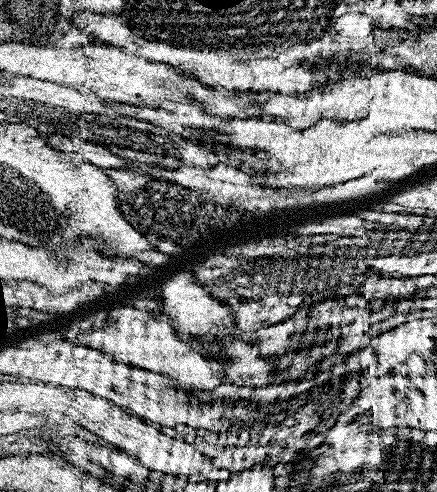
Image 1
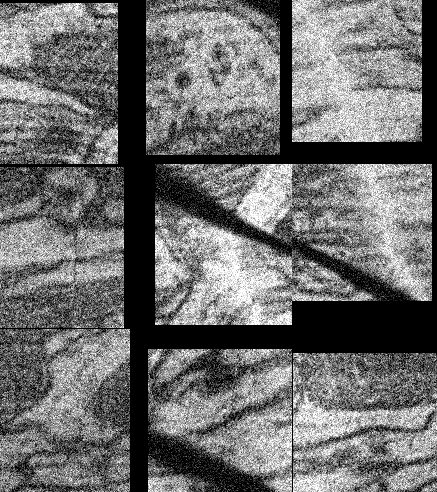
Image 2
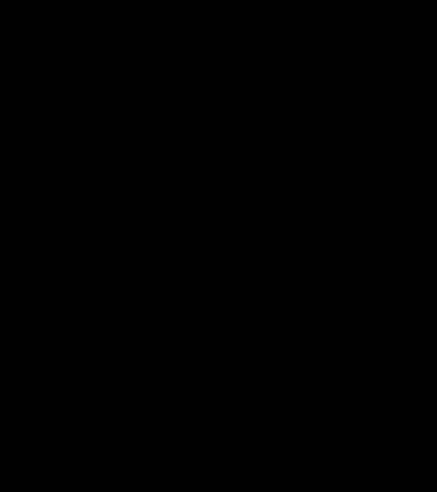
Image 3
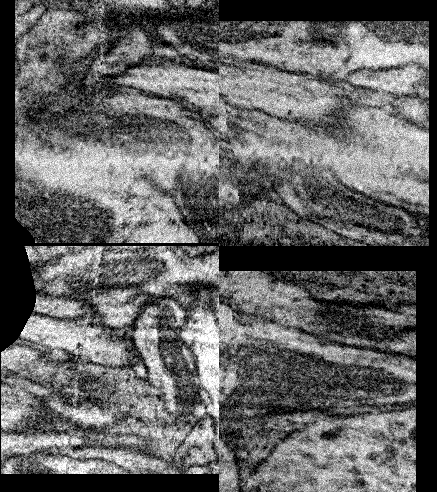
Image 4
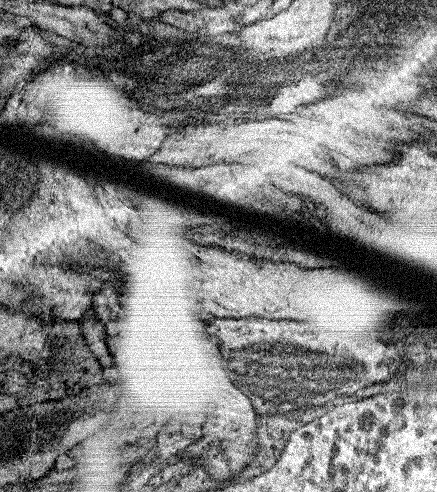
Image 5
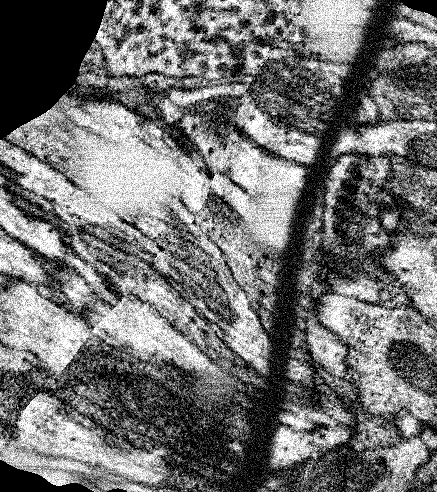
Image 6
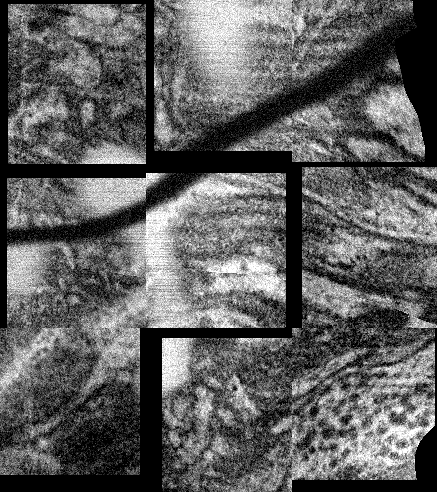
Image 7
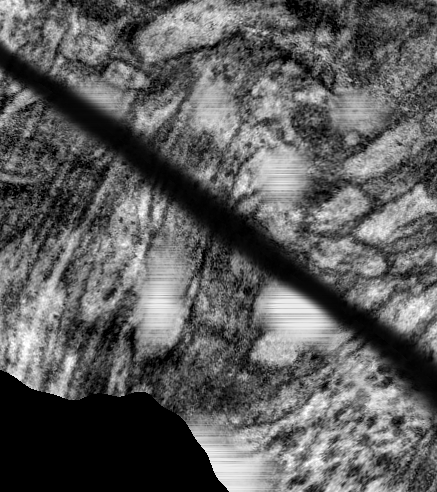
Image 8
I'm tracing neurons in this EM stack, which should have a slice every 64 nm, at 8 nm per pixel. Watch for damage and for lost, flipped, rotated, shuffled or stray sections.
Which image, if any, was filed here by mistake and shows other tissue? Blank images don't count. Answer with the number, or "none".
none

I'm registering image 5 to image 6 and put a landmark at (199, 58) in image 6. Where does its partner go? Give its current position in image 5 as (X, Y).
(360, 420)

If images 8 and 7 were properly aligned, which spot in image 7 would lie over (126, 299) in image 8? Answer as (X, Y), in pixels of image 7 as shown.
(348, 146)

